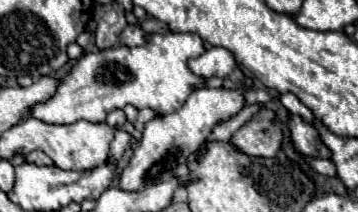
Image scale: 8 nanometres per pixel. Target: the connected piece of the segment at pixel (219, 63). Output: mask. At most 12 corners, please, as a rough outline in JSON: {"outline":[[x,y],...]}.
{"outline":[[211,47],[189,61],[197,77],[227,77],[235,57],[223,47]]}

